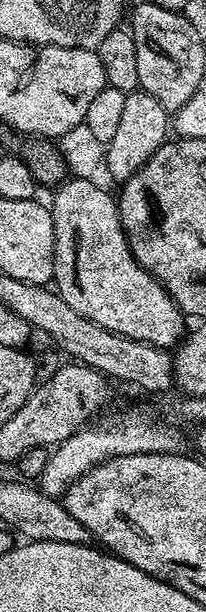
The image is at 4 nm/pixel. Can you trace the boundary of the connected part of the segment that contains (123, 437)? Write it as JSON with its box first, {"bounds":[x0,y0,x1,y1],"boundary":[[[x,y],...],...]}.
{"bounds":[38,411,184,496],"boundary":[[[126,411],[99,423],[80,428],[66,441],[57,444],[49,454],[46,469],[40,474],[38,486],[48,496],[63,496],[74,480],[80,479],[92,467],[116,456],[134,456],[136,453],[179,452],[184,443],[180,431],[168,423],[159,423],[158,416],[144,411]]]}

